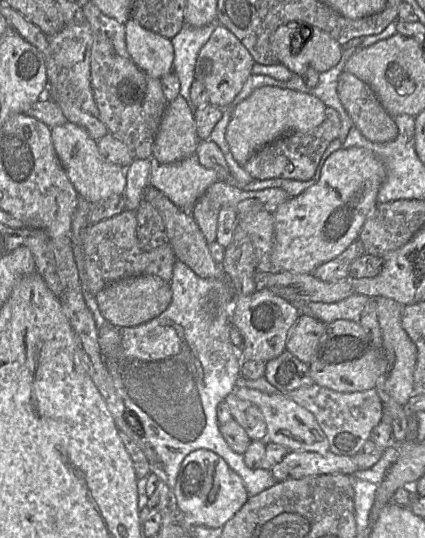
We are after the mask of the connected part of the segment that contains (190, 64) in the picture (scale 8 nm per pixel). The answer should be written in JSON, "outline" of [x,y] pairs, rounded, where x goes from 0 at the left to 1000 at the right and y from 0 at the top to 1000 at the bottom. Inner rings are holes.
{"outline":[[[511,37],[478,50],[433,45],[426,58],[402,72],[409,87],[407,134],[424,151],[424,177],[452,199],[454,208],[459,208],[461,201],[447,184],[447,164],[459,151],[461,113],[471,93],[487,80],[513,46]]]}

